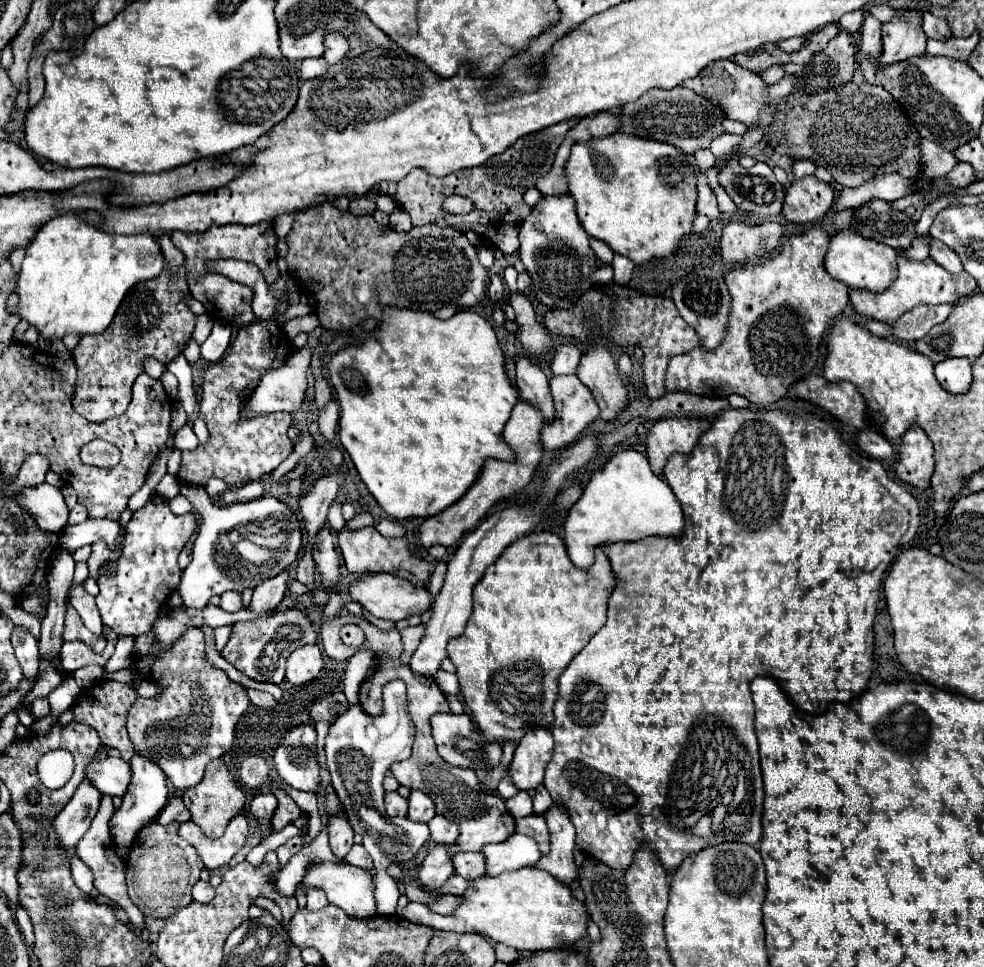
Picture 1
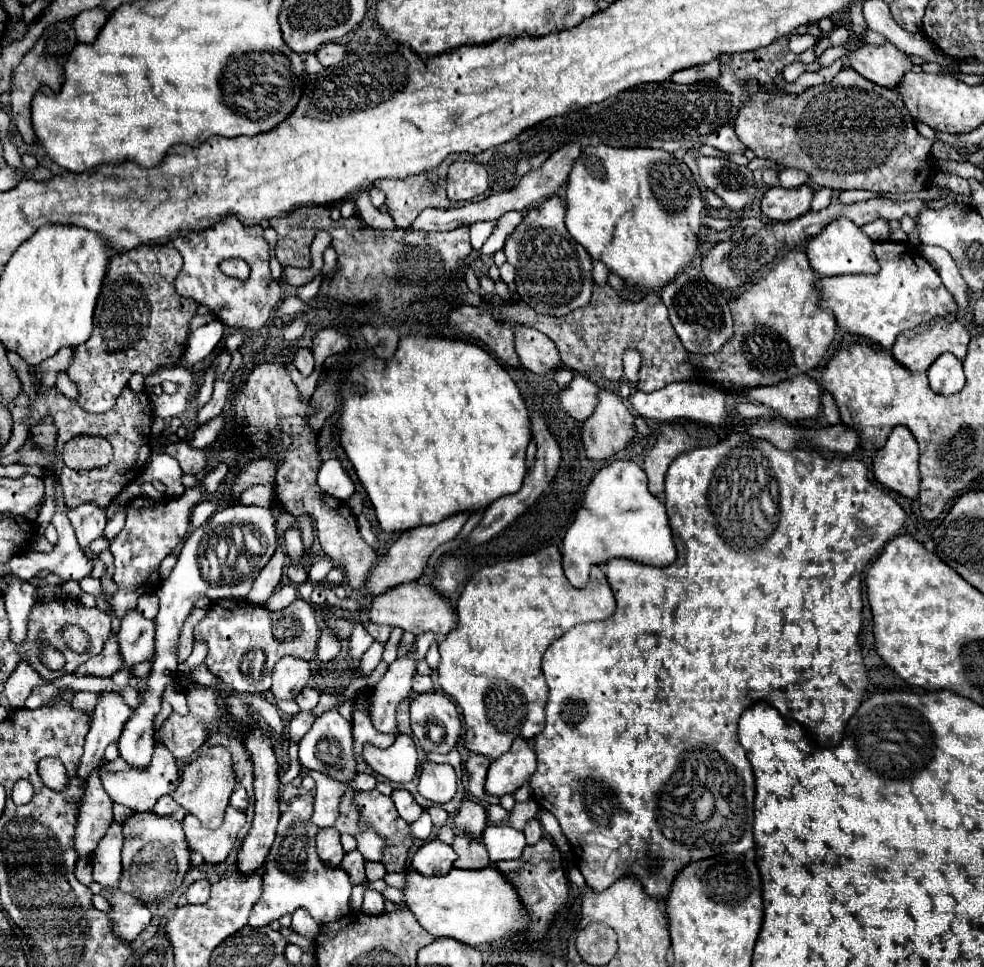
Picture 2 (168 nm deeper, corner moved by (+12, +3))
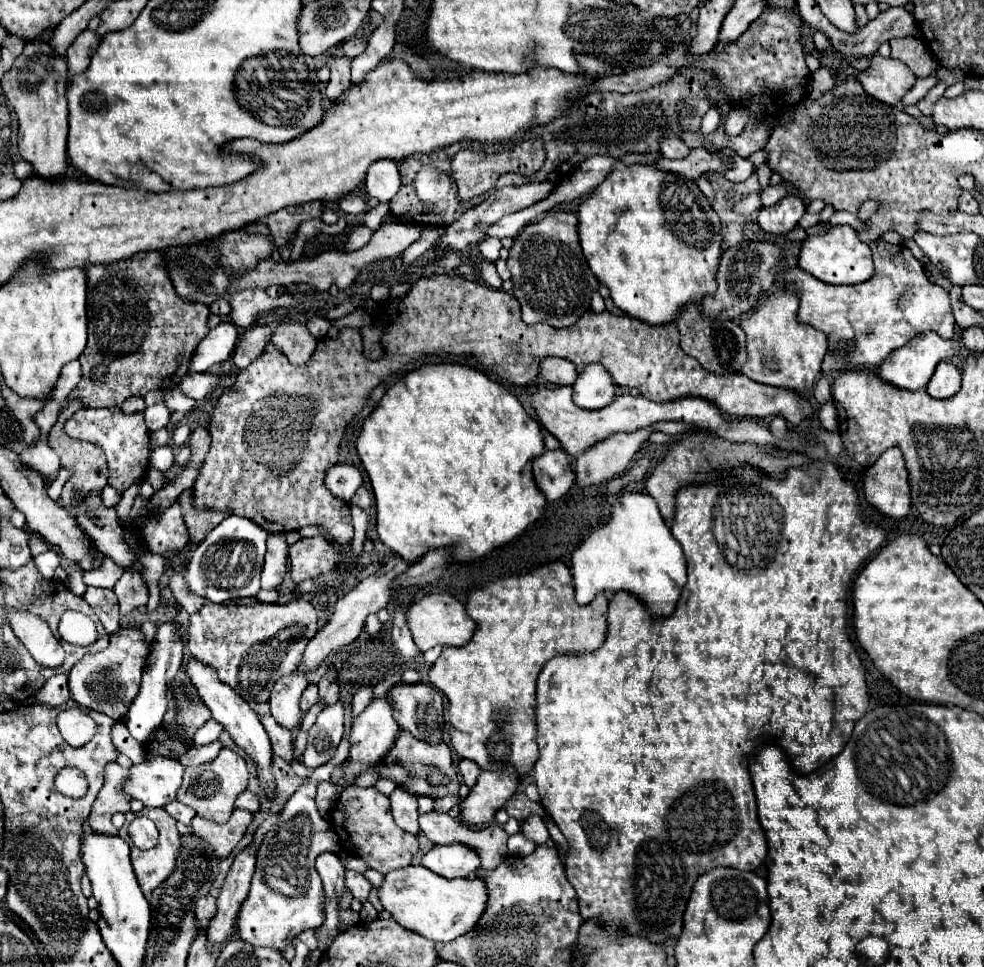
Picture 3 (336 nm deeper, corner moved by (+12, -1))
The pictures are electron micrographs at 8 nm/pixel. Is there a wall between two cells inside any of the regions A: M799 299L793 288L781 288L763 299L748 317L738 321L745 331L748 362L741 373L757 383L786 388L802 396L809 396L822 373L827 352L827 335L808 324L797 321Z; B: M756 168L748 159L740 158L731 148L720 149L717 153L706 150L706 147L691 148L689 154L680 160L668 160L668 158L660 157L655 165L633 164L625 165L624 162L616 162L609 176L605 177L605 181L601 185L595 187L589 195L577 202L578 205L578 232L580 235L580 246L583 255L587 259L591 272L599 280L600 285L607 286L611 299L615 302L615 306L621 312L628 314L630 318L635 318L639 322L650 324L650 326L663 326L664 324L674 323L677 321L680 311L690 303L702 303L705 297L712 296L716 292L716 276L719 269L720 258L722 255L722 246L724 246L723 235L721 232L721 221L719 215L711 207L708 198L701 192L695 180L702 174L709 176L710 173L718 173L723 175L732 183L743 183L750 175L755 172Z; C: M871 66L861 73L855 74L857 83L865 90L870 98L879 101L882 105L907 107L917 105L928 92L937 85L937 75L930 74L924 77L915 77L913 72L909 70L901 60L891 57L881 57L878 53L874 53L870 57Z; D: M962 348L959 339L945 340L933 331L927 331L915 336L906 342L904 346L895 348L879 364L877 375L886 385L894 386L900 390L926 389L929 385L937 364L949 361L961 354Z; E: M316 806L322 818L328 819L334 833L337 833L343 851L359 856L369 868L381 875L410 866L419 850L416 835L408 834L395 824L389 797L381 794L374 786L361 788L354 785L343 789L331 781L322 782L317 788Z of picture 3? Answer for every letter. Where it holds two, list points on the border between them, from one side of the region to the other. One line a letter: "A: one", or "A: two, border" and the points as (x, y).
A: one
B: two, border (655, 164), (659, 169), (671, 171), (693, 180)
C: two, border (916, 77), (910, 88), (902, 96), (901, 105)
D: one
E: two, border (343, 789), (329, 812), (329, 819)

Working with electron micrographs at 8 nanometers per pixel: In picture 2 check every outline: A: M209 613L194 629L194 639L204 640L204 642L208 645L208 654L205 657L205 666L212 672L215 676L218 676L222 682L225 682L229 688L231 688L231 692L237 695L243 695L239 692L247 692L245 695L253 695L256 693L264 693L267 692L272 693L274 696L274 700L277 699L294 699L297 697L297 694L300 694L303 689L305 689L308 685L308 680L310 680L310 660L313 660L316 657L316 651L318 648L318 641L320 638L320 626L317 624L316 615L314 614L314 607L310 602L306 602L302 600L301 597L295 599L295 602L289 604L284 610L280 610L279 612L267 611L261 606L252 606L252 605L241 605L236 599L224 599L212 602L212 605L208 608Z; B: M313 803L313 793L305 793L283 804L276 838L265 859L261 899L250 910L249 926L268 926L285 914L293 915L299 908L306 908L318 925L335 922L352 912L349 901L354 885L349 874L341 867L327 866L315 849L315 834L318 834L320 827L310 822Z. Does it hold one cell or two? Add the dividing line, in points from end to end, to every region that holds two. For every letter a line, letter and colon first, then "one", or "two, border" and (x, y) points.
A: two, border (309, 661), (297, 655), (283, 655), (272, 667), (269, 691)
B: one

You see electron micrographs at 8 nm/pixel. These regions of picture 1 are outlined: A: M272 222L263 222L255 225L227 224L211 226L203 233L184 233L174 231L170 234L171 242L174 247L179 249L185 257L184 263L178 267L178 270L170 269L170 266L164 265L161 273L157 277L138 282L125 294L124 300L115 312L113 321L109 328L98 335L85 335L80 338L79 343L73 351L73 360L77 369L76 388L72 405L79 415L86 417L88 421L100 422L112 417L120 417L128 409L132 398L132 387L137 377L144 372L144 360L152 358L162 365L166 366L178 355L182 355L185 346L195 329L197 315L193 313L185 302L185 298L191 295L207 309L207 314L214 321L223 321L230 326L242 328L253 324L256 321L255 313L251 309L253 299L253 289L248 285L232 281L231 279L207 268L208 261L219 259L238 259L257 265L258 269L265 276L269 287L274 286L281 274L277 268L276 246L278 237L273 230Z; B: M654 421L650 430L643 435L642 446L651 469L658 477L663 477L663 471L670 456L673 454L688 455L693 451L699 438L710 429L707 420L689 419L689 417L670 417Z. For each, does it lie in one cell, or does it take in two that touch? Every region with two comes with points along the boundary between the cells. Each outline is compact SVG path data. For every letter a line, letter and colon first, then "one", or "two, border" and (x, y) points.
A: two, border (185, 262), (185, 278), (190, 294)
B: one

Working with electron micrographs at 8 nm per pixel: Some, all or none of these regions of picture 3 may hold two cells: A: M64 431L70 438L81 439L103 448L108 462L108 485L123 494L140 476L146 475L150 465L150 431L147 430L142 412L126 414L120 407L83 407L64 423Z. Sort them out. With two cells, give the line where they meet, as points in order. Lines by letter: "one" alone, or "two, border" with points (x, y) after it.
A: one

